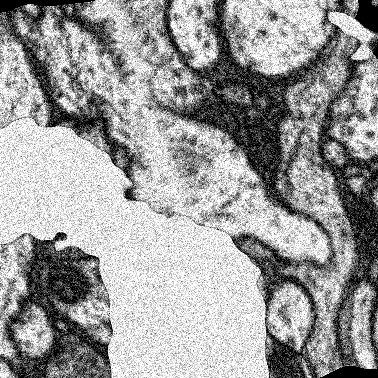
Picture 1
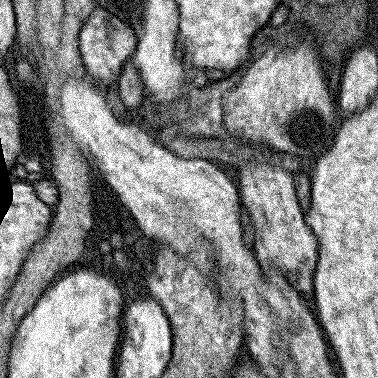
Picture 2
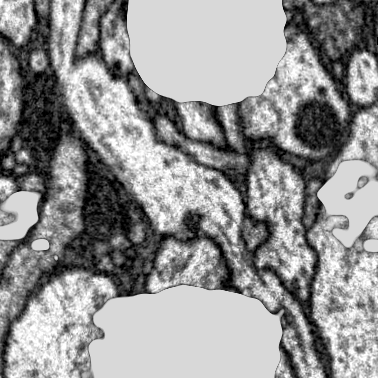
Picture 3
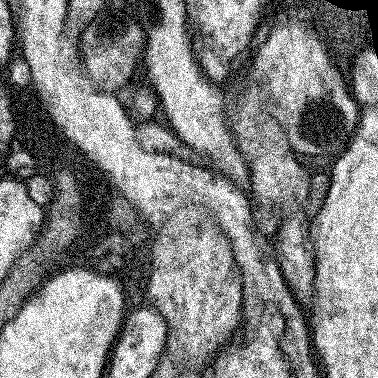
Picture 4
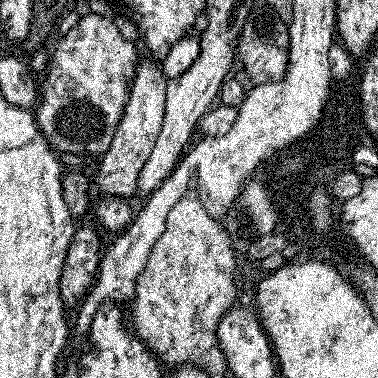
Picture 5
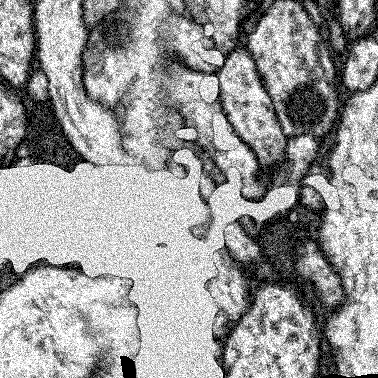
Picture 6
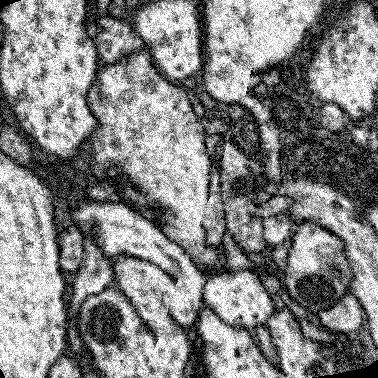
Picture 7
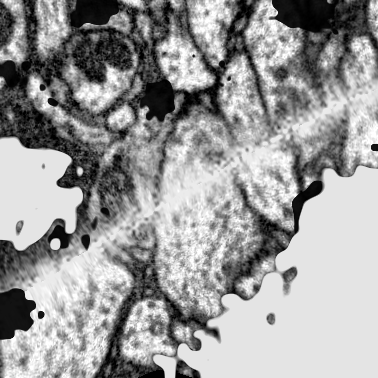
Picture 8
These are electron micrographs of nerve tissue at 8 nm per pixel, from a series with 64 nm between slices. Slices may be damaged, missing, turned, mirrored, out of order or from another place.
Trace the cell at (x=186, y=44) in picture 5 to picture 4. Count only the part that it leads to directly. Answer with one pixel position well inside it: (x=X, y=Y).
(x=211, y=62)

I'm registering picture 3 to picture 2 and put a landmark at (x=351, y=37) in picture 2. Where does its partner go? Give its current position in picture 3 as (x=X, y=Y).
(x=348, y=42)

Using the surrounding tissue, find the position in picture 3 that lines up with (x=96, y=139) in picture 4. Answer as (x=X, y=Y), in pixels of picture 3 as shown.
(x=104, y=130)

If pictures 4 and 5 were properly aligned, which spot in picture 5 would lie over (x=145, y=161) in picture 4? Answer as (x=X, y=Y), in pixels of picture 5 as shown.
(x=223, y=145)

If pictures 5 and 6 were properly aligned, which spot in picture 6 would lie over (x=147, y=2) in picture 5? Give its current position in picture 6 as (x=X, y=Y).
(x=231, y=3)

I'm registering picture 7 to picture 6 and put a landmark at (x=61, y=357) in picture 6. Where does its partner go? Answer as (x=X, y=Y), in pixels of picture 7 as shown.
(x=228, y=4)

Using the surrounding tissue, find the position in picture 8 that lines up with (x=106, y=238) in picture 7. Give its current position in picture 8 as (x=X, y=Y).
(x=277, y=178)

